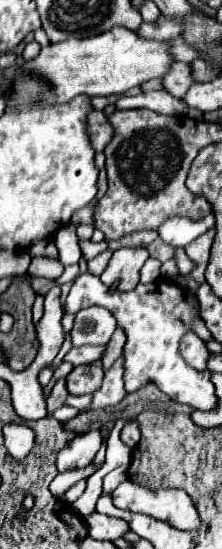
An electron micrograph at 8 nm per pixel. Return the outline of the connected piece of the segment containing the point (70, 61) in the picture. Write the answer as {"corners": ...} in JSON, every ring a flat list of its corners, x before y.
{"corners":[[114,26,112,30,90,36,90,38,66,38,58,44,44,46,38,58,26,62,22,66,24,72,36,72,42,74,54,88,56,88,56,102,70,102,78,94,88,94,88,96,110,96,110,94,124,94,132,86,138,86,146,80,152,78,162,78,164,74,170,72,170,66,174,62,170,40,150,40,140,36,136,30,124,28,124,26]]}

